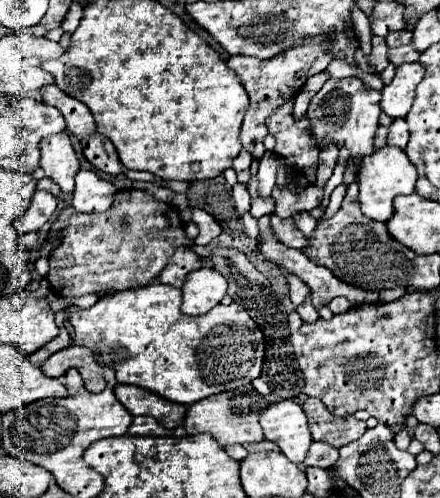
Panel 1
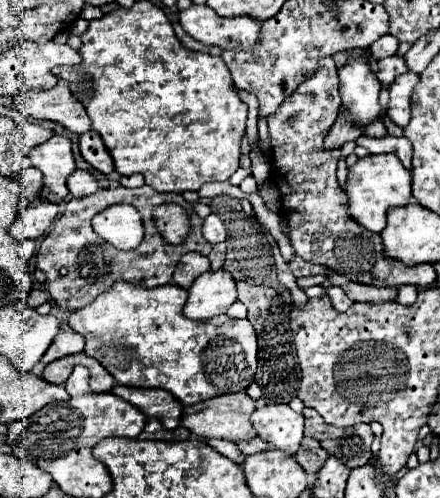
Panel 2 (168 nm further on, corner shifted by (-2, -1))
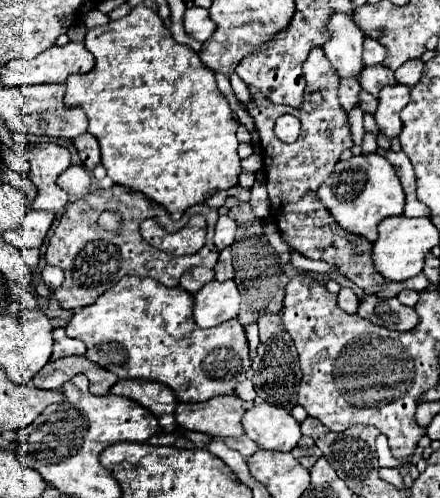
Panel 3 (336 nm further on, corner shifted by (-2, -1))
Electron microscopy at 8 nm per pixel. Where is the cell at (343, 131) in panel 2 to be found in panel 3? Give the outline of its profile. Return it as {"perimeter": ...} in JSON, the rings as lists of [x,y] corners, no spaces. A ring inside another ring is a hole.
{"perimeter":[[[356,77],[350,79],[340,79],[338,87],[338,99],[346,111],[350,111],[354,105],[358,105],[358,93],[360,93],[360,83]]]}

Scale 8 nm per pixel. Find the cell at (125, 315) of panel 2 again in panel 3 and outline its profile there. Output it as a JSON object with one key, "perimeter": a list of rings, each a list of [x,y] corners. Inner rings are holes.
{"perimeter":[[[124,277],[122,281],[118,281],[112,289],[108,289],[96,303],[84,307],[82,311],[74,313],[74,317],[70,319],[68,327],[66,327],[66,333],[68,337],[76,337],[80,341],[84,341],[86,345],[86,357],[90,361],[94,361],[96,365],[116,373],[120,379],[150,379],[150,381],[158,381],[158,383],[164,383],[168,387],[174,389],[178,401],[184,401],[184,403],[200,403],[200,401],[208,401],[212,397],[218,397],[218,395],[230,395],[234,393],[234,387],[236,383],[244,381],[246,379],[246,371],[250,369],[250,357],[248,357],[248,341],[246,341],[246,333],[244,333],[244,327],[238,323],[238,319],[230,319],[222,325],[216,325],[212,329],[198,329],[196,323],[194,323],[194,317],[192,317],[192,309],[194,309],[194,297],[190,293],[186,293],[182,287],[164,287],[160,285],[158,281],[154,281],[152,277]]]}

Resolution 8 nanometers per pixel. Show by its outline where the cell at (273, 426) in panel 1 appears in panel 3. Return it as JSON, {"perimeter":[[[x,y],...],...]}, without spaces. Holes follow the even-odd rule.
{"perimeter":[[[268,403],[250,407],[242,417],[242,425],[246,435],[262,449],[292,451],[302,437],[300,423],[284,407]]]}

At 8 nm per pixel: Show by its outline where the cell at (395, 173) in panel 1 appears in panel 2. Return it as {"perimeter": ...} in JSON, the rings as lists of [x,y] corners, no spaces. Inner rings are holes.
{"perimeter":[[[368,155],[358,159],[350,171],[346,181],[346,195],[348,195],[348,213],[366,229],[380,233],[386,227],[386,211],[390,207],[406,205],[412,201],[412,177],[410,171],[394,157],[388,155]]]}

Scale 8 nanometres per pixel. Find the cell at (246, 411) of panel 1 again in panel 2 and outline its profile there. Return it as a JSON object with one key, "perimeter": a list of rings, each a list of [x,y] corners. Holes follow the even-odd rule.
{"perimeter":[[[226,393],[226,395],[218,395],[212,399],[206,399],[202,403],[184,407],[184,415],[182,415],[182,425],[186,429],[190,429],[194,435],[198,437],[206,437],[206,439],[228,439],[232,443],[238,441],[250,441],[256,437],[254,433],[254,425],[250,425],[250,417],[254,413],[254,399],[250,399],[246,393]]]}

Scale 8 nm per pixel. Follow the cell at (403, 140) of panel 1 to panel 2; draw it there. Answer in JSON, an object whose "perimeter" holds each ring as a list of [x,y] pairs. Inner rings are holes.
{"perimeter":[[[402,135],[402,137],[382,137],[382,139],[372,139],[372,137],[358,137],[356,139],[358,145],[364,145],[370,153],[394,153],[396,157],[400,157],[402,165],[406,169],[410,169],[410,159],[412,159],[412,145],[410,141]]]}

